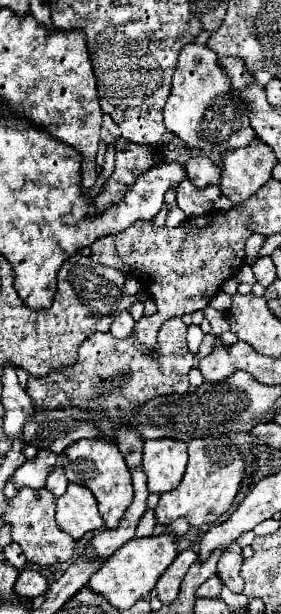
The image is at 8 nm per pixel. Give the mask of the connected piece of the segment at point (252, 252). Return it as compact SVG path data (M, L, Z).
M251 235L251 237L247 239L247 243L245 243L245 253L247 253L245 261L247 261L249 265L253 265L253 263L259 259L259 249L261 249L263 241L265 241L263 235Z

